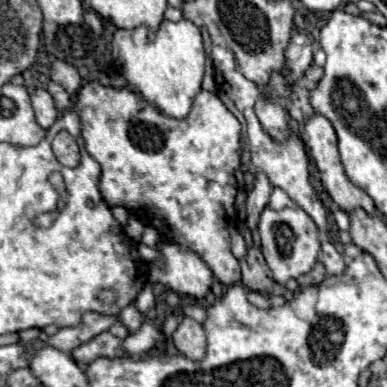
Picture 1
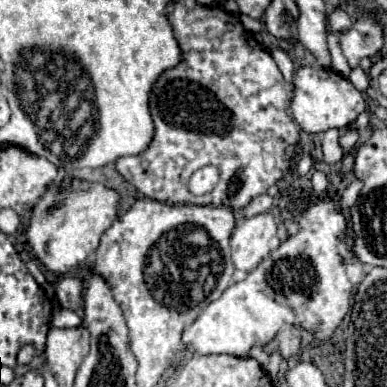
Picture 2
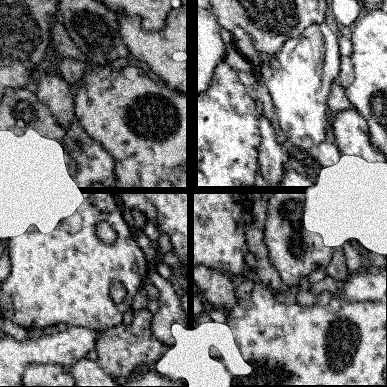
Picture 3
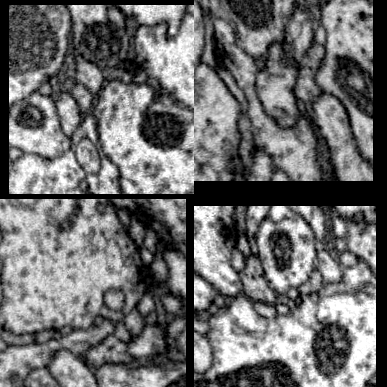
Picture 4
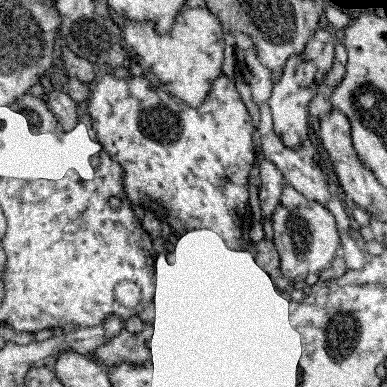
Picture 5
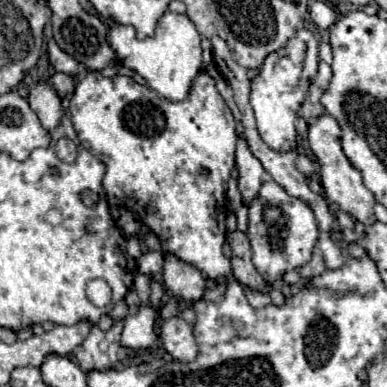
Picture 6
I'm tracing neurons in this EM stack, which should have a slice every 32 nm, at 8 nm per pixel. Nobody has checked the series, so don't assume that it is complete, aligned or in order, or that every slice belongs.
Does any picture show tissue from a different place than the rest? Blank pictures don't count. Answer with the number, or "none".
2

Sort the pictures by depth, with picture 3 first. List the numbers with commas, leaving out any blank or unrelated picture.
3, 6, 5, 4, 1

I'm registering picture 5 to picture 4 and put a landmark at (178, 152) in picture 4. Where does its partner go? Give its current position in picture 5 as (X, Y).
(175, 147)

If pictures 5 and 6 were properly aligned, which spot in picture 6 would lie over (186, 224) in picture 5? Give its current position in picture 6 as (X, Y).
(164, 223)

